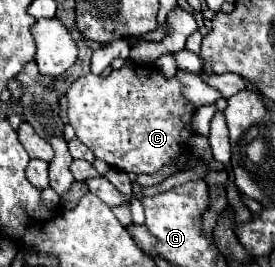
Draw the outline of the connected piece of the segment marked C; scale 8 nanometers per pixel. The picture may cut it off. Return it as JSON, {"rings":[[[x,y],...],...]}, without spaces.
{"rings":[[[127,61],[119,71],[109,77],[85,75],[73,81],[67,91],[69,101],[69,125],[95,153],[115,169],[125,173],[155,173],[165,165],[171,165],[183,145],[191,139],[191,117],[195,107],[181,95],[181,83],[177,77],[165,79],[159,71],[151,71],[149,65],[137,65]]]}

